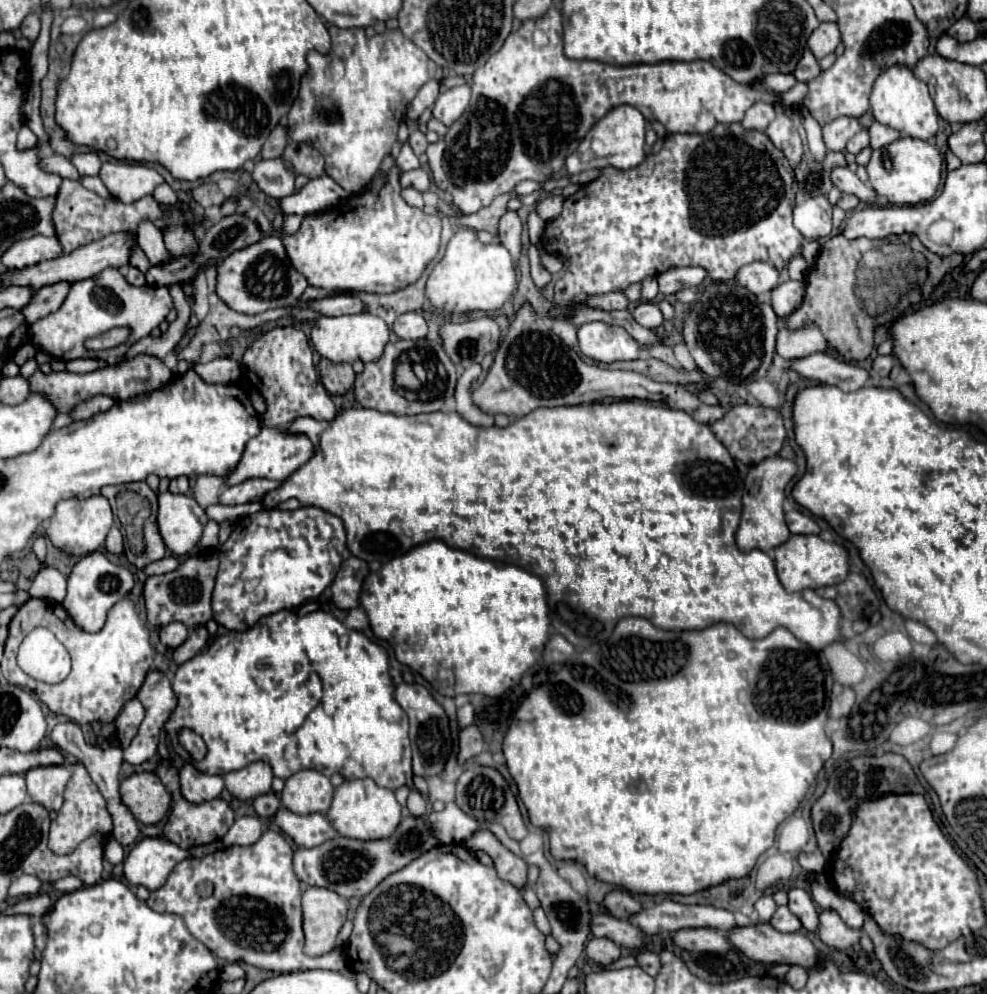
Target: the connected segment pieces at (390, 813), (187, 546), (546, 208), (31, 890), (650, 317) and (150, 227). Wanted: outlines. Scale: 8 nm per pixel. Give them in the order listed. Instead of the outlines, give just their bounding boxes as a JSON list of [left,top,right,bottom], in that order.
[[325,779,401,839],[157,491,207,555],[535,195,563,221],[11,875,47,897],[633,301,663,329],[137,221,169,263]]

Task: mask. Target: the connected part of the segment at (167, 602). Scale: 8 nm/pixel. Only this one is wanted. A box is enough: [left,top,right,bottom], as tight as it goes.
[145,551,219,627]

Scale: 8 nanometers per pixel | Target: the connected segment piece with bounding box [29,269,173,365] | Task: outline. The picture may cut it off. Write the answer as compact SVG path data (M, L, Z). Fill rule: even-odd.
M105 269L91 279L73 283L73 289L69 291L69 299L65 299L65 303L53 315L47 315L45 319L39 319L37 323L29 325L29 339L35 347L63 361L101 359L113 365L123 357L123 353L133 343L137 343L141 337L147 337L151 329L155 329L169 315L171 307L173 307L173 299L169 295L169 287L151 287L151 285L135 287L127 283L127 279L121 275L119 269ZM115 327L127 327L131 331L129 339L123 345L115 349L105 349L105 351L85 349L85 339L97 337ZM121 349L123 353L119 355L117 351Z

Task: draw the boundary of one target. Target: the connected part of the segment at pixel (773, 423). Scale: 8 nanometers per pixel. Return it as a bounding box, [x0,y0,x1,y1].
[711,403,785,465]

